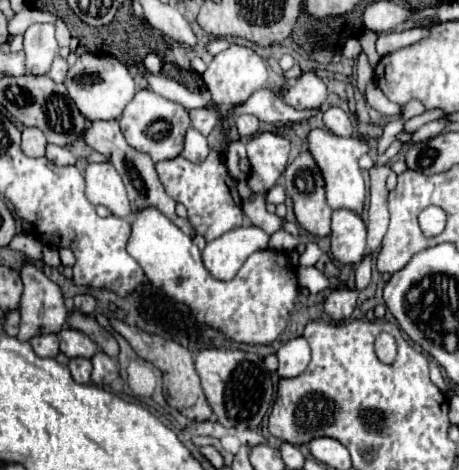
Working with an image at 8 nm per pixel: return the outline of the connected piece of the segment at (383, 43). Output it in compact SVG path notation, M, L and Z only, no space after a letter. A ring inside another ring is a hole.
M414 28L414 30L404 30L404 32L386 32L386 34L380 34L380 38L376 42L376 50L380 56L386 56L394 50L400 50L404 46L410 46L410 44L422 40L424 36L428 36L428 28Z

